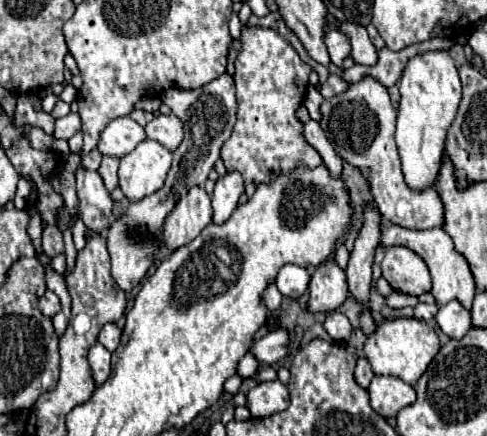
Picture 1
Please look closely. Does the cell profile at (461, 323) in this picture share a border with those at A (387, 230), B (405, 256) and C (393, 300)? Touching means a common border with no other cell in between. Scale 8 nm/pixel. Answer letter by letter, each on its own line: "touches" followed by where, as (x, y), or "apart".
A: touches (456, 300)
B: apart
C: apart

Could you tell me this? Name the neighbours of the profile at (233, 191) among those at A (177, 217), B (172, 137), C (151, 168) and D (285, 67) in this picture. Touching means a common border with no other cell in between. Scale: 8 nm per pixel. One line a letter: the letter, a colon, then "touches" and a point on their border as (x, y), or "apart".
A: touches (211, 207)
B: apart
C: apart
D: touches (238, 172)

